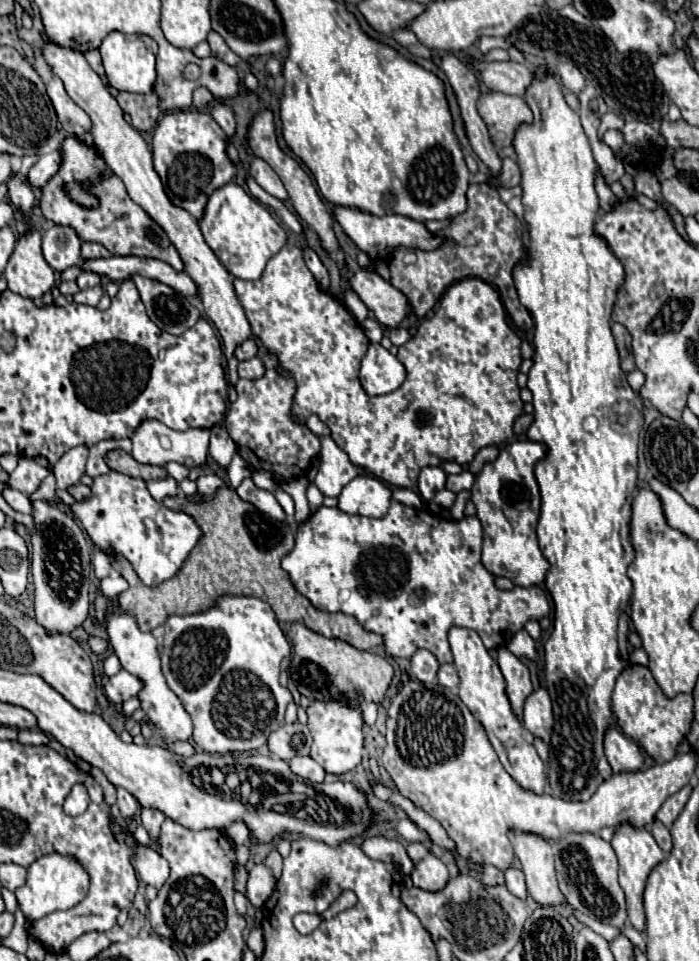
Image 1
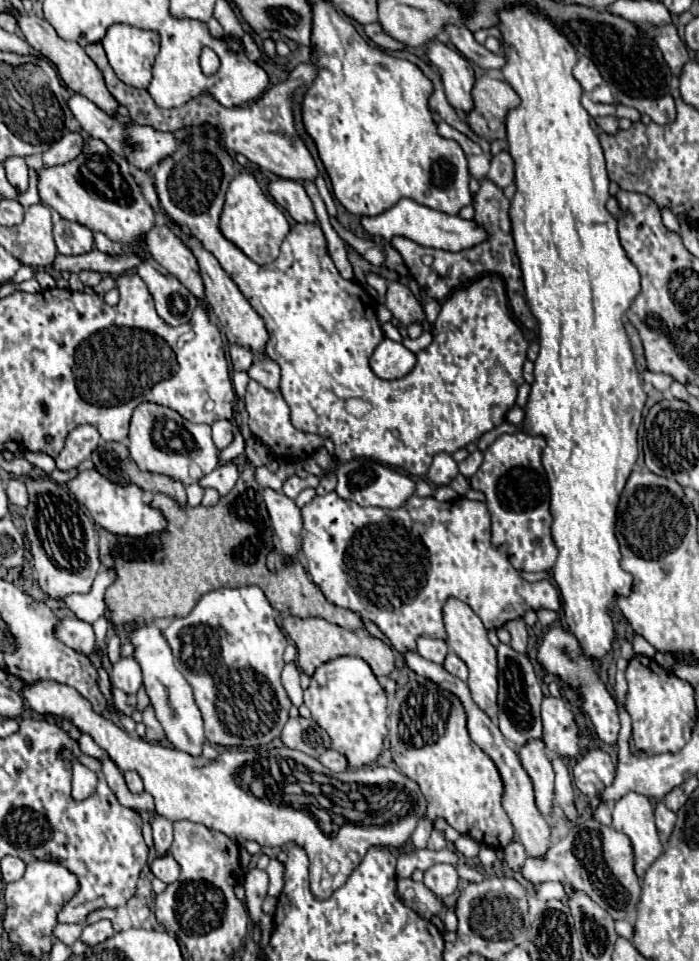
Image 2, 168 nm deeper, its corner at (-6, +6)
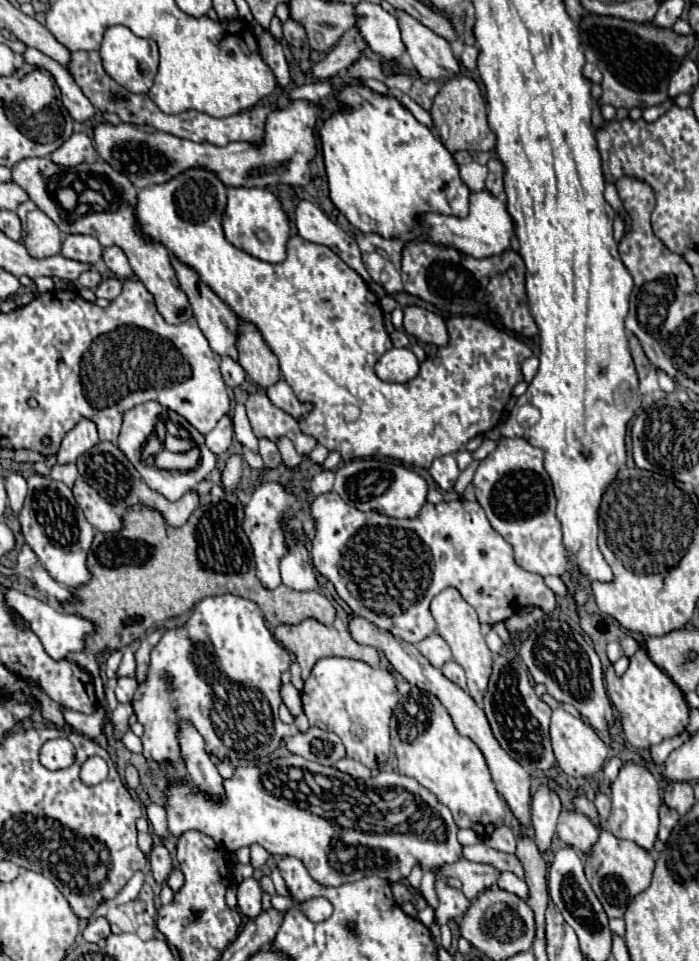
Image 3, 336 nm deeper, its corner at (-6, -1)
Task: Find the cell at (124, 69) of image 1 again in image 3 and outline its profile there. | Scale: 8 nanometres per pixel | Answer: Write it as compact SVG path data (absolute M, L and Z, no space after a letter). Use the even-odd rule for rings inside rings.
M111 26L105 32L99 54L103 58L105 72L117 84L121 84L123 88L127 88L129 92L135 92L135 94L149 92L149 88L153 86L153 78L157 74L159 65L158 47L154 41L151 42L145 38L135 36L127 26Z

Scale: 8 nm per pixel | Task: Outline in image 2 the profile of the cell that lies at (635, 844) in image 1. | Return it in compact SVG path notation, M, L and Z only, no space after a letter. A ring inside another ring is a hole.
M639 793L623 795L613 807L613 829L631 839L635 873L639 879L643 879L649 865L663 853L649 799Z

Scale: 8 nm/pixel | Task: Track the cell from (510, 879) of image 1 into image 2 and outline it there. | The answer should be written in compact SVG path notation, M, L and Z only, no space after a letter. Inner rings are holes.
M513 841L511 845L507 845L503 849L503 853L505 853L505 863L509 865L509 869L519 873L521 871L521 863L525 863L525 859L527 859L527 853L525 853L523 845L519 841Z

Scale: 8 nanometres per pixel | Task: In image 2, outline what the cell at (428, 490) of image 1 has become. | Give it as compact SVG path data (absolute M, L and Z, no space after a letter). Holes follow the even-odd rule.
M439 453L435 455L429 471L427 471L427 481L435 487L441 487L441 485L449 485L455 477L457 477L457 463L453 461L451 455L447 453Z

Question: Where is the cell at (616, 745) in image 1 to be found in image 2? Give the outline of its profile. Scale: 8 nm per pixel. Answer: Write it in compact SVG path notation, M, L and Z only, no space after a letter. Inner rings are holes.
M551 627L545 637L543 643L539 647L539 663L553 675L557 675L559 679L563 679L569 687L577 689L585 701L583 701L583 709L589 715L597 737L607 743L607 745L617 745L617 735L619 735L619 719L617 719L617 703L615 699L609 695L609 691L605 689L605 683L599 679L599 673L593 665L591 659L587 659L581 651L579 641L563 627Z

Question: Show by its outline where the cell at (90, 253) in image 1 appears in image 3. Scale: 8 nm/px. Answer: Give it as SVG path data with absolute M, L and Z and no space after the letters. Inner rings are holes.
M117 246L105 248L105 250L103 250L103 260L105 260L107 268L109 268L113 274L117 274L119 278L129 278L129 276L133 276L133 270L131 270L131 266L129 266L129 260L127 260L127 256L125 256L125 252L123 252L121 248L117 248Z

